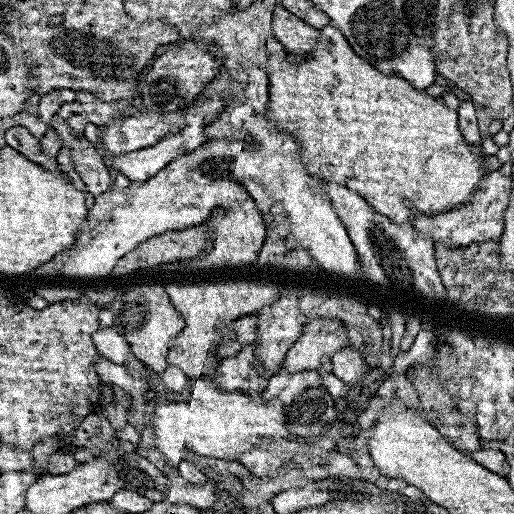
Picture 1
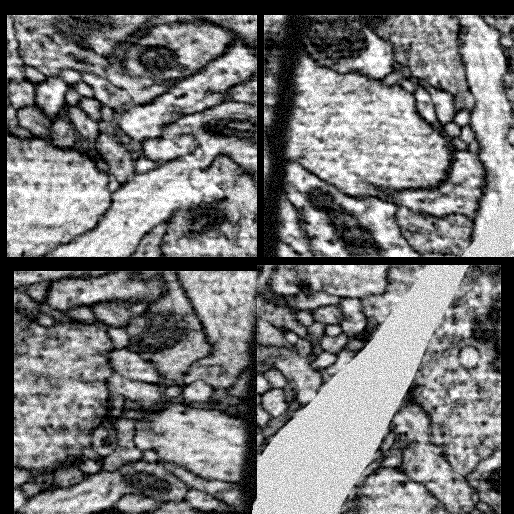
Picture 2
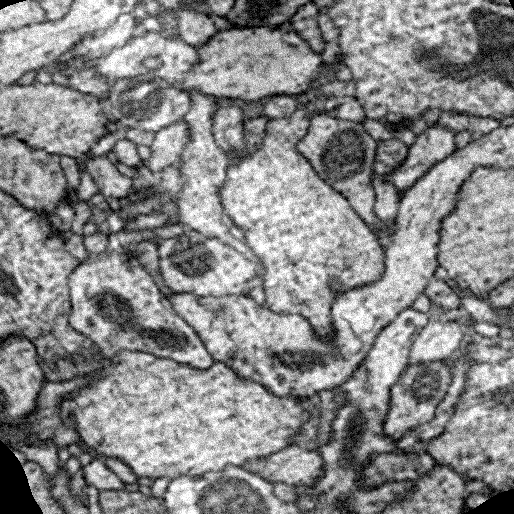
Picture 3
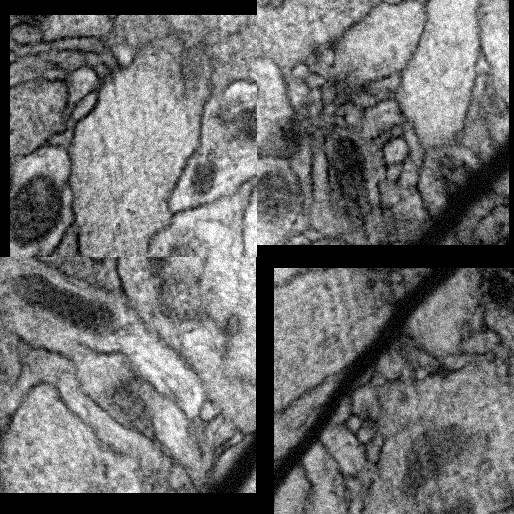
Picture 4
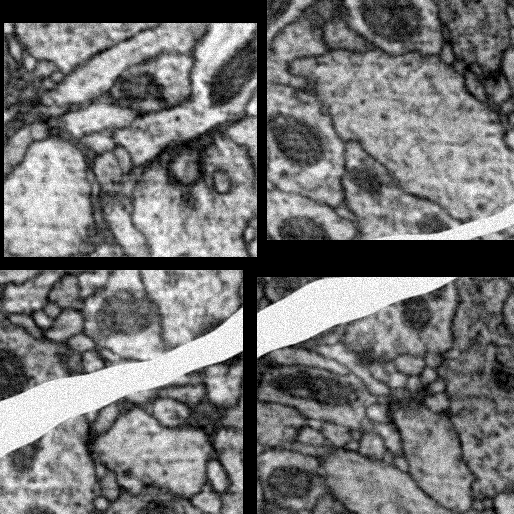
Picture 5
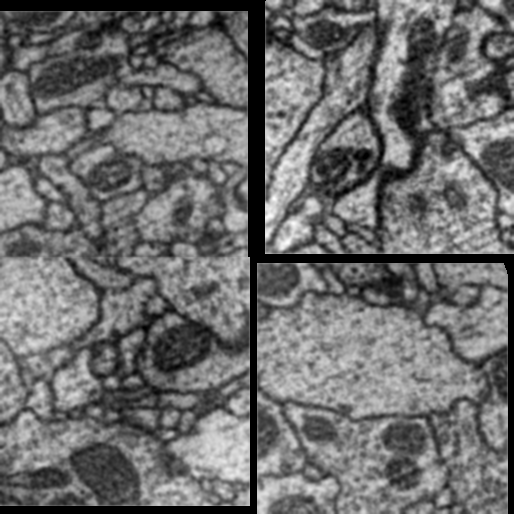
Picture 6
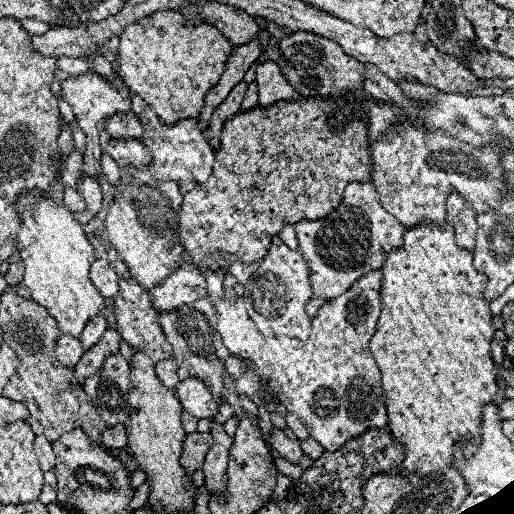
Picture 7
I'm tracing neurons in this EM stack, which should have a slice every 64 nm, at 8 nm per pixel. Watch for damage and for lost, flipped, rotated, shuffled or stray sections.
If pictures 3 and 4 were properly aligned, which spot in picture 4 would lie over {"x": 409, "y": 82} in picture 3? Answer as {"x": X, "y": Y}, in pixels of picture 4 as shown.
{"x": 407, "y": 434}

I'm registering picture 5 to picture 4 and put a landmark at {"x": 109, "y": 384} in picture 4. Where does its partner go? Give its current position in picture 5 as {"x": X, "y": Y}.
{"x": 162, "y": 74}

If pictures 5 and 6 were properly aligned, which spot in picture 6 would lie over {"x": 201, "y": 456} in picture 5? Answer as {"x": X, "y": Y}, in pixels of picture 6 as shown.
{"x": 36, "y": 188}

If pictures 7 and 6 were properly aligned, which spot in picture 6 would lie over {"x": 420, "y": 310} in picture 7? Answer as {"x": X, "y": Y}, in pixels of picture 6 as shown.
{"x": 328, "y": 367}

